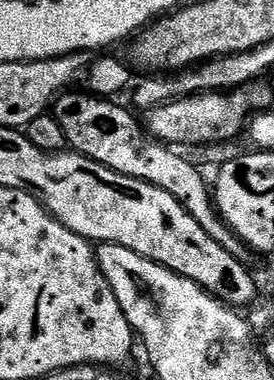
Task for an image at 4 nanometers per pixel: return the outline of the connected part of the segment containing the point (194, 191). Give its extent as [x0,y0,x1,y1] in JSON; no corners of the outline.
[51,91,256,267]

